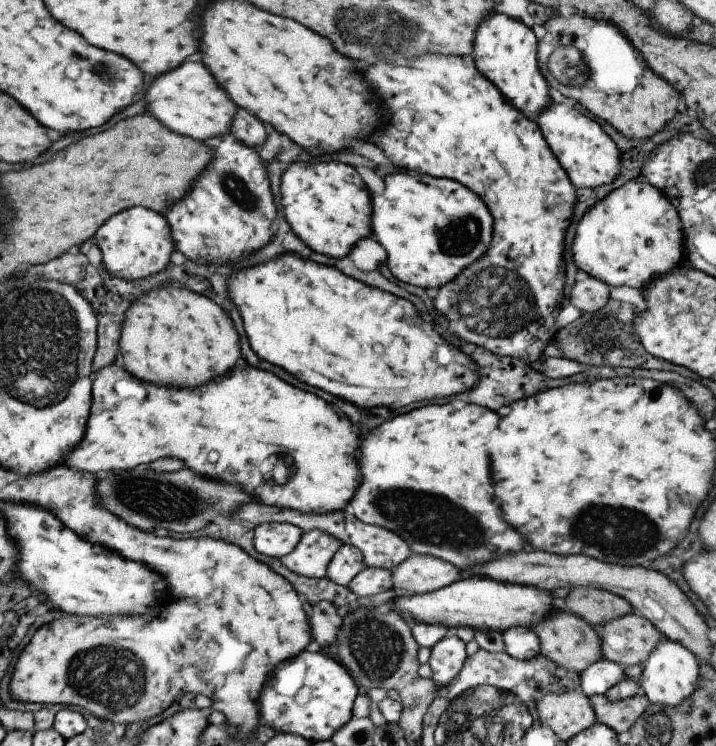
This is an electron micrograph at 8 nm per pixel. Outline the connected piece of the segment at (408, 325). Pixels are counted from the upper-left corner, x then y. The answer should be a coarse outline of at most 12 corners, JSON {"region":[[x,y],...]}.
{"region":[[281,254],[233,272],[251,350],[359,408],[477,366],[406,299]]}

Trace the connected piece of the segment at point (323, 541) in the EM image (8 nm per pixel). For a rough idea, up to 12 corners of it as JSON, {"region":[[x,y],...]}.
{"region":[[321,530],[301,534],[278,559],[287,570],[323,578],[341,542]]}

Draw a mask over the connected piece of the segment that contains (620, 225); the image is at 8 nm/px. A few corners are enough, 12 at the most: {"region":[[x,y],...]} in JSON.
{"region":[[629,180],[583,214],[580,276],[643,290],[685,258],[679,216]]}

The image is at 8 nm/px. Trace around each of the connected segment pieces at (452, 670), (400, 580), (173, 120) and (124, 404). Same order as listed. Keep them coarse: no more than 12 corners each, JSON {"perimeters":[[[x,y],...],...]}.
{"perimeters":[[[453,632],[430,648],[429,678],[436,687],[451,682],[466,659]],[[413,553],[391,571],[396,594],[423,594],[461,578],[461,570]],[[199,62],[157,75],[145,112],[193,140],[229,134],[237,110]],[[235,366],[197,388],[93,374],[94,475],[171,456],[252,502],[343,511],[359,436]]]}

